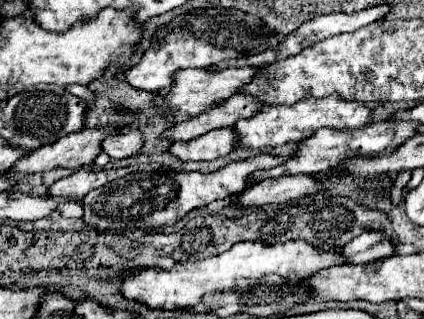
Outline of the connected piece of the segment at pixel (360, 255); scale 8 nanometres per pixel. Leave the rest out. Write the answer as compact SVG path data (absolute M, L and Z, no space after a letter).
M365 232L339 248L343 264L367 264L393 254L393 244L381 232Z

